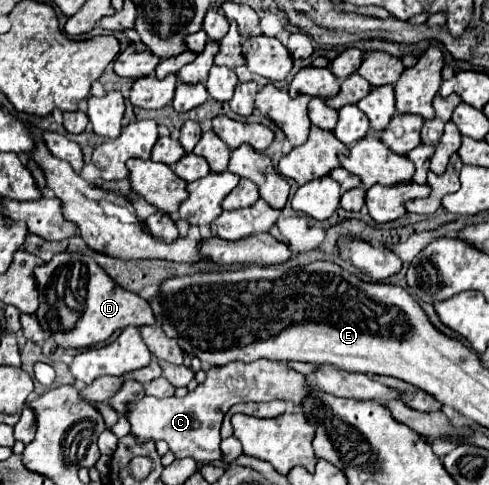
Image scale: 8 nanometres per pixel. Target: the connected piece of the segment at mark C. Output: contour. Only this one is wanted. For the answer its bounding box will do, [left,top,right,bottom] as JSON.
[127,361,311,463]

